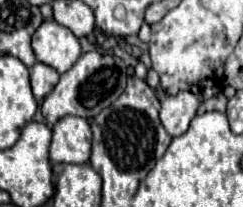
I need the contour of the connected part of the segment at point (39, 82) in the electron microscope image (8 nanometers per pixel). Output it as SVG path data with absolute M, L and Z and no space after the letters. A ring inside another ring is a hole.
M37 61L31 67L31 87L33 87L35 99L41 101L57 85L57 79L59 79L59 73L53 67Z

